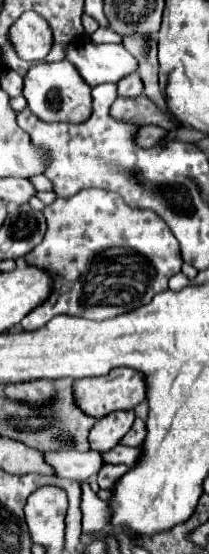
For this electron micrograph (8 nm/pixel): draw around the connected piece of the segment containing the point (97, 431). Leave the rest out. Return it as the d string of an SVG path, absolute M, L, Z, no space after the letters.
M111 412L99 418L99 422L89 432L89 444L97 452L105 452L119 444L119 440L129 432L135 422L135 412Z

